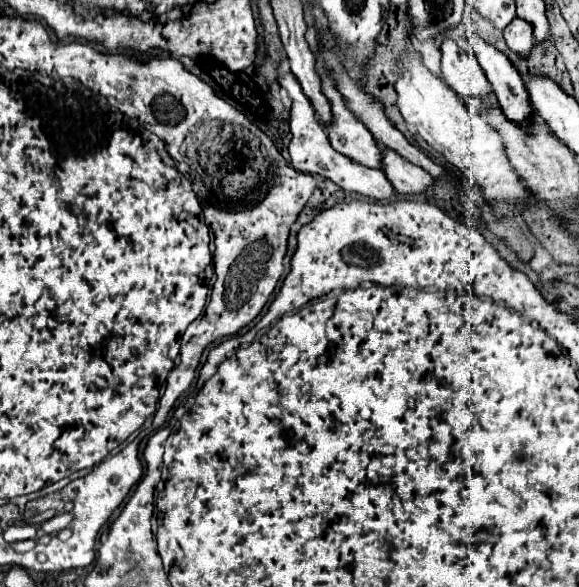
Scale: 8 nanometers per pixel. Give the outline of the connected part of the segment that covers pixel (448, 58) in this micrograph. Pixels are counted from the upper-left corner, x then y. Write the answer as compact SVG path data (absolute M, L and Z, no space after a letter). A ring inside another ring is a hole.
M443 38L441 42L441 72L447 86L451 86L471 110L483 110L481 98L491 90L489 80L477 58L467 56L451 38Z

